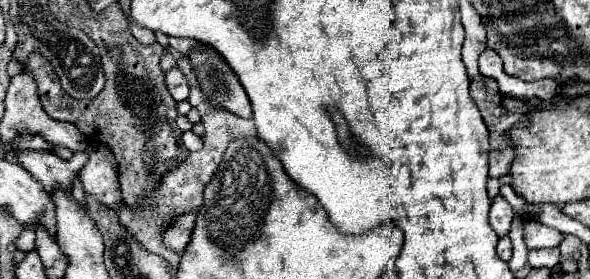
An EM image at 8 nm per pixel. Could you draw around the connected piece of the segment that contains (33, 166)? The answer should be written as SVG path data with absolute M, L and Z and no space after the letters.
M18 151L18 159L20 165L44 187L50 197L58 185L62 191L66 189L70 193L76 171L88 161L86 153L74 153L72 159L62 159L44 151Z

